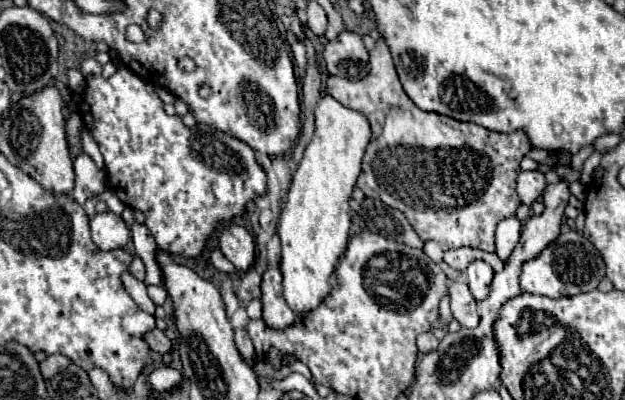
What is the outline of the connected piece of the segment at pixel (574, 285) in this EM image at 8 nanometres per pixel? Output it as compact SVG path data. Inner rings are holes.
M566 231L558 235L558 239L550 243L536 259L524 263L520 275L520 287L526 293L546 295L554 299L574 297L586 291L594 291L604 277L606 277L606 263L600 251L580 231Z

